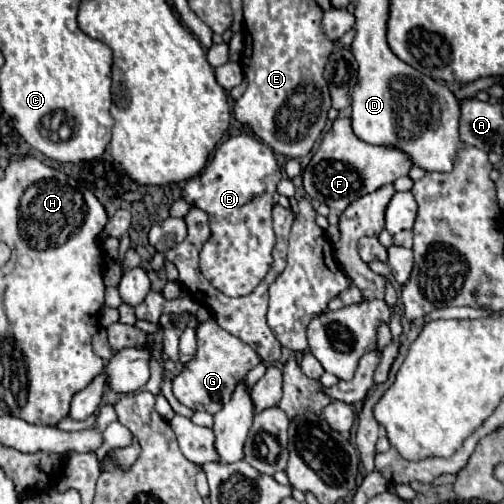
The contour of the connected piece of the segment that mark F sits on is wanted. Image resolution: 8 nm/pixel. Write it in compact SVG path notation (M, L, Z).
M339 117L305 167L303 189L311 199L329 205L335 211L345 211L347 205L351 205L355 199L393 183L397 177L407 175L409 169L411 163L407 163L407 155L403 155L403 151L395 151L393 147L375 147L359 141L359 137L351 131L351 119Z

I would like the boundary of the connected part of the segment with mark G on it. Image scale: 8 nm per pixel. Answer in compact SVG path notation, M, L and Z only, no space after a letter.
M211 319L207 323L199 323L195 357L187 361L173 377L173 395L189 409L205 409L213 415L223 407L223 403L229 401L229 395L233 395L237 383L245 377L245 373L261 363L261 359L257 357L259 355L247 343L223 331L217 321Z

